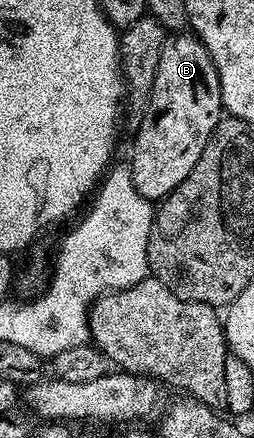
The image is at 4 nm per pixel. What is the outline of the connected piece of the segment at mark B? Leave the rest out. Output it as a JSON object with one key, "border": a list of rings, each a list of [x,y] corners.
{"border":[[[184,30],[165,35],[146,103],[148,109],[140,120],[136,141],[132,144],[132,184],[142,198],[159,202],[188,177],[190,170],[194,170],[194,162],[202,158],[202,150],[206,150],[206,142],[222,118],[218,70],[204,43],[195,35]]]}

